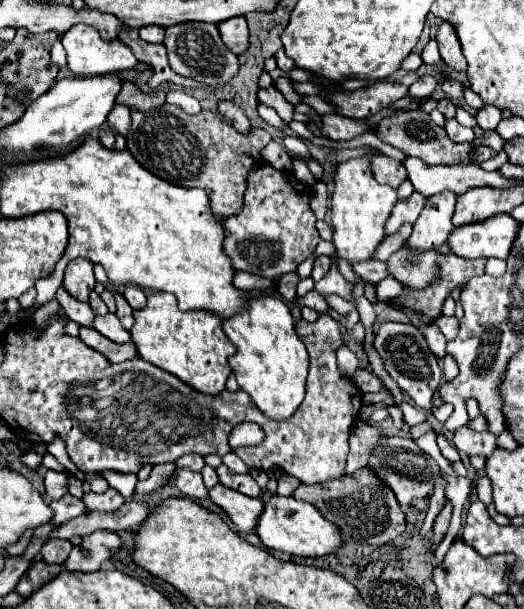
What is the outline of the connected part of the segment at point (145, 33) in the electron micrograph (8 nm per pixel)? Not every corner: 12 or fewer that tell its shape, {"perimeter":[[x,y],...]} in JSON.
{"perimeter":[[143,26],[139,36],[145,42],[163,42],[165,28]]}

